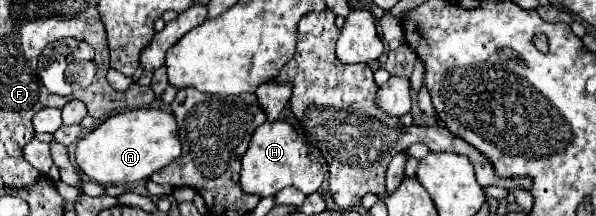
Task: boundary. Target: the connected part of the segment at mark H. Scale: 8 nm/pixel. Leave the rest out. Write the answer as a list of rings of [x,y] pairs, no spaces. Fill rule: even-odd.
[[[282,120],[264,122],[252,134],[250,146],[242,158],[242,172],[240,172],[240,186],[246,194],[256,194],[260,198],[274,196],[286,186],[294,186],[304,194],[314,194],[324,180],[324,172],[320,162],[308,152],[302,138],[296,130]]]

